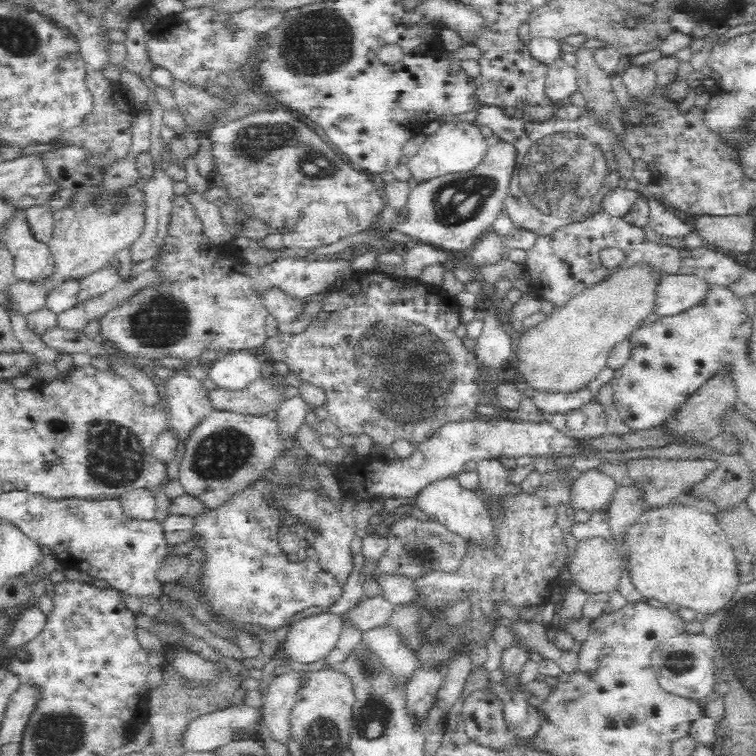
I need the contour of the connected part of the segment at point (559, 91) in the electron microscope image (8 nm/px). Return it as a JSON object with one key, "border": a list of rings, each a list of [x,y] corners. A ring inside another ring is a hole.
{"border":[[[562,58],[548,64],[548,78],[546,80],[547,95],[552,100],[566,103],[568,98],[579,90],[579,73]]]}

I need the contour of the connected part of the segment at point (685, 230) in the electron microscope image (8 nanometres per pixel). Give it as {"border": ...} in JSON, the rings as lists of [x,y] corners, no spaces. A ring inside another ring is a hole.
{"border":[[[649,194],[647,201],[650,205],[650,218],[646,224],[646,229],[653,237],[664,241],[667,238],[684,238],[693,232],[690,225],[666,210],[660,203],[660,196]]]}

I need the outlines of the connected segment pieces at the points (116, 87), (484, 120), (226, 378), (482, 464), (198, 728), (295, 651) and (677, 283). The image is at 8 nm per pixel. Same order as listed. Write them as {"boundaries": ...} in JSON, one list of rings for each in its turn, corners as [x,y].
{"boundaries":[[[[87,68],[84,77],[84,84],[86,90],[90,91],[92,95],[92,110],[82,118],[82,122],[75,128],[62,132],[57,138],[52,138],[44,144],[66,144],[66,146],[76,146],[78,149],[84,151],[84,163],[92,169],[104,170],[110,165],[113,165],[118,160],[124,160],[130,157],[130,147],[132,147],[132,122],[136,118],[137,112],[131,103],[131,96],[129,92],[122,88],[119,84],[114,84],[104,76],[101,69]]],[[[481,105],[478,108],[478,111],[479,113],[476,121],[478,122],[478,125],[486,126],[492,130],[493,141],[508,142],[516,147],[517,165],[514,166],[512,180],[509,184],[509,193],[505,198],[505,205],[507,206],[507,211],[509,212],[509,215],[517,228],[526,229],[534,233],[536,236],[546,236],[553,233],[557,228],[566,226],[566,224],[570,224],[571,222],[582,222],[582,219],[590,218],[591,213],[600,207],[600,199],[603,197],[603,195],[608,194],[610,190],[614,190],[614,187],[618,187],[618,179],[620,174],[618,169],[615,168],[616,159],[614,159],[614,155],[612,155],[612,146],[609,144],[611,142],[611,134],[607,134],[605,130],[601,130],[599,126],[596,125],[596,121],[594,121],[594,117],[592,117],[590,112],[588,112],[588,114],[581,114],[580,117],[574,121],[562,118],[540,124],[534,123],[534,121],[530,121],[515,114],[511,117],[506,116],[506,114],[504,114],[504,109],[498,106],[488,108],[485,105]]],[[[251,350],[233,351],[210,363],[207,376],[213,388],[239,391],[262,377],[268,368],[261,353]]],[[[482,458],[472,466],[478,472],[480,482],[488,495],[518,495],[521,492],[521,486],[510,482],[507,469],[500,459]]],[[[235,704],[228,708],[207,714],[192,721],[185,732],[185,745],[188,751],[194,752],[210,752],[214,748],[224,746],[232,741],[232,734],[239,729],[252,732],[260,724],[263,718],[263,707],[254,708],[254,706],[246,706],[246,704]]],[[[322,613],[293,623],[284,643],[284,656],[291,662],[312,664],[325,659],[336,648],[343,621]]],[[[666,276],[659,278],[654,289],[652,313],[660,319],[680,314],[690,306],[702,302],[707,283],[694,276]]]]}

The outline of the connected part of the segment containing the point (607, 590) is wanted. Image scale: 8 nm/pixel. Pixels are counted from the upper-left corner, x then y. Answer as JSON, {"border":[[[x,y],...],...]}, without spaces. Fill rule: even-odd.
{"border":[[[586,538],[576,544],[568,566],[572,584],[588,596],[610,595],[617,590],[621,576],[618,549],[602,538]]]}

